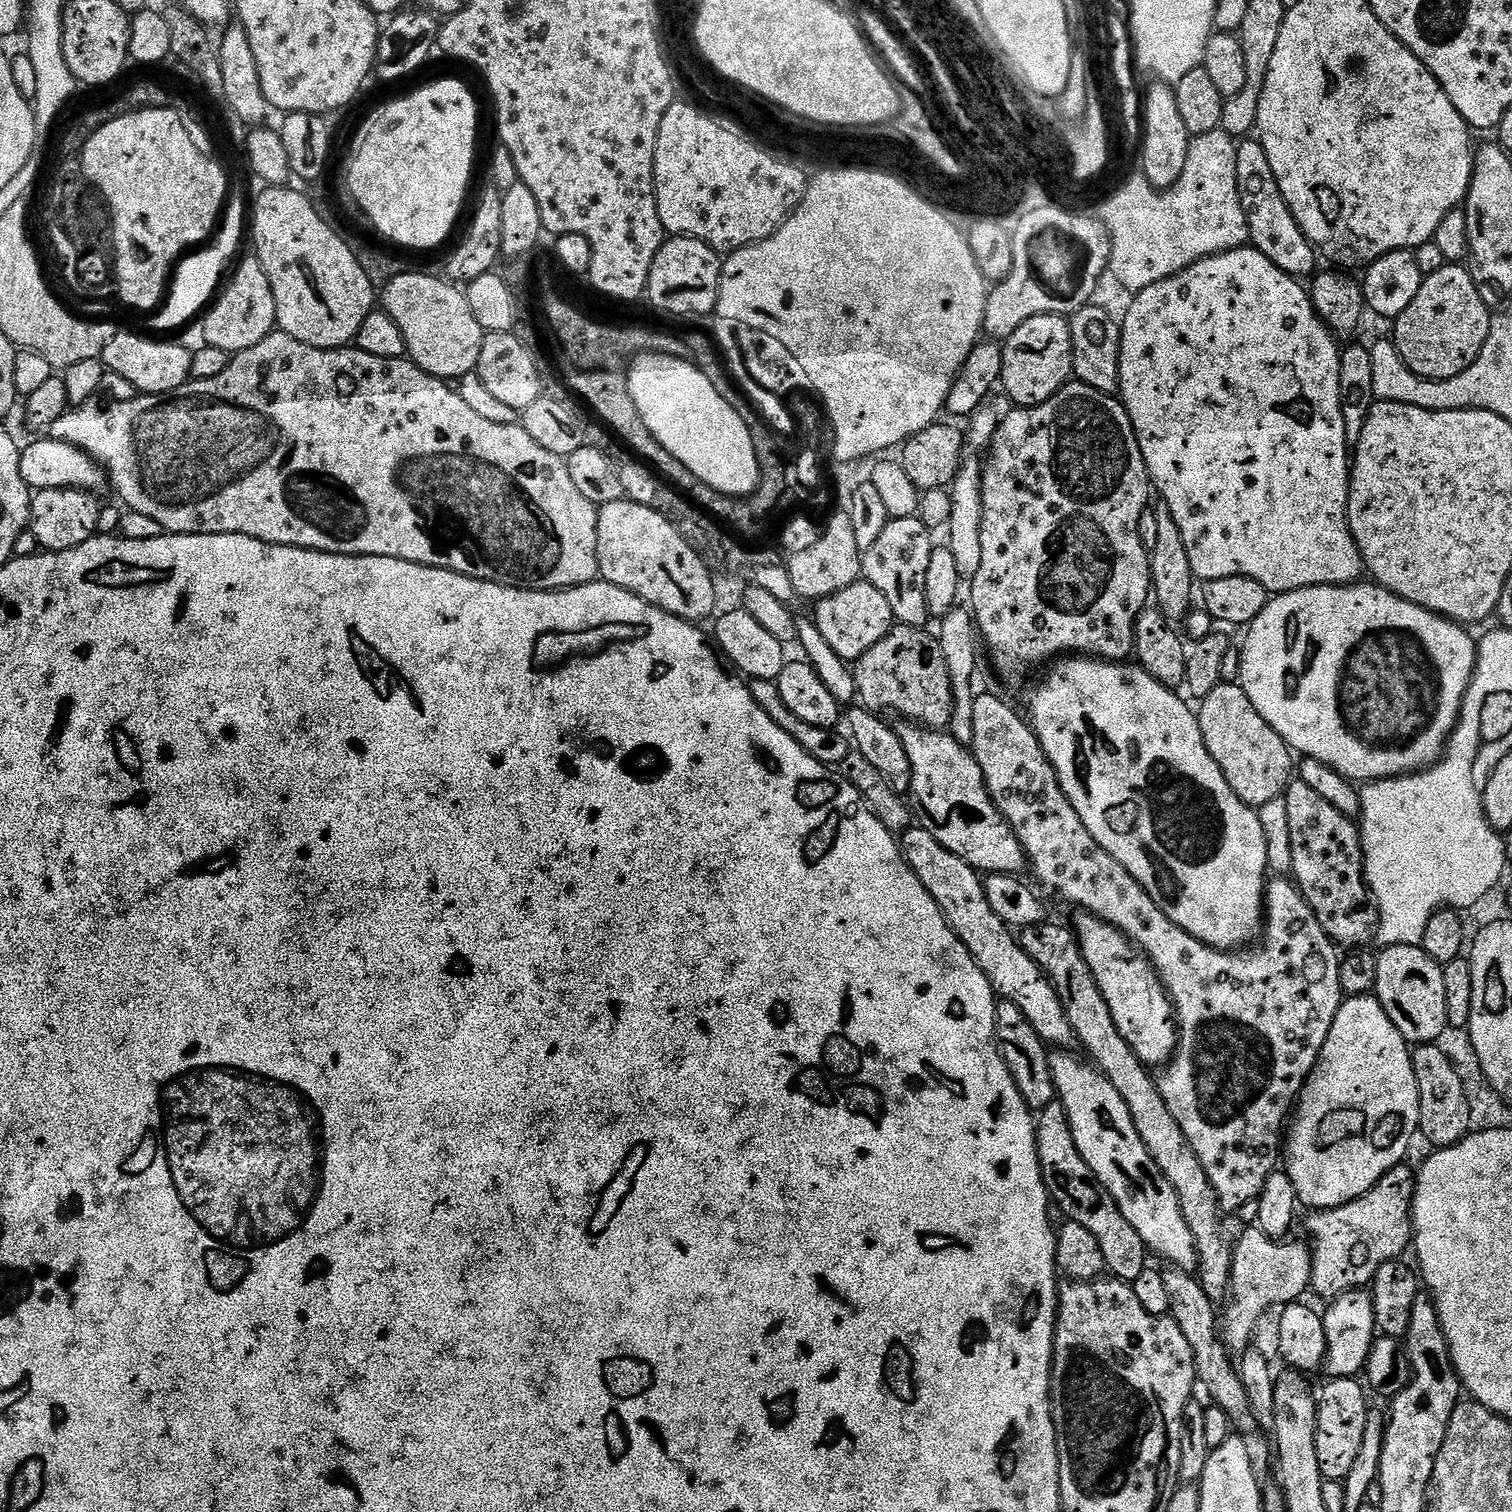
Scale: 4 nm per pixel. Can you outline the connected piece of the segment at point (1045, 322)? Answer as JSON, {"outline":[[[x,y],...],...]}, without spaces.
{"outline":[[[1039,316],[1022,322],[1010,338],[1003,341],[1004,358],[1000,384],[1013,405],[1033,408],[1058,394],[1072,375],[1072,335],[1070,323],[1063,316]]]}

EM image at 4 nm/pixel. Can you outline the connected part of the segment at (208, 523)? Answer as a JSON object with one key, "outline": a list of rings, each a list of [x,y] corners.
{"outline":[[[273,330],[269,336],[262,338],[262,342],[258,342],[258,346],[250,346],[246,350],[235,353],[229,359],[226,370],[222,370],[222,374],[218,374],[218,378],[206,378],[205,380],[192,378],[181,388],[174,389],[173,392],[167,392],[161,396],[138,394],[130,402],[114,402],[107,398],[90,399],[85,404],[69,407],[68,411],[62,414],[62,418],[58,418],[58,422],[52,424],[50,436],[53,440],[73,444],[75,448],[82,448],[85,452],[91,454],[100,463],[100,467],[104,469],[110,484],[116,487],[117,494],[124,499],[125,505],[123,504],[123,507],[125,509],[138,514],[147,514],[150,518],[154,518],[154,522],[158,522],[158,526],[164,528],[165,533],[174,536],[238,534],[239,536],[249,536],[255,540],[261,540],[267,544],[281,544],[291,548],[308,548],[312,552],[339,552],[341,556],[398,558],[406,562],[425,564],[431,568],[445,568],[475,580],[489,580],[495,584],[509,584],[512,588],[530,588],[537,592],[554,592],[566,588],[577,588],[583,584],[593,583],[600,574],[600,563],[598,562],[598,508],[597,505],[590,503],[578,491],[578,486],[574,486],[574,481],[570,478],[567,459],[558,454],[550,454],[550,450],[542,450],[542,446],[538,446],[538,442],[534,442],[534,438],[530,438],[530,434],[526,434],[526,430],[519,423],[510,426],[498,426],[498,422],[489,422],[487,418],[481,418],[467,402],[462,402],[459,391],[455,387],[449,386],[437,376],[426,374],[417,364],[413,364],[407,358],[398,360],[394,358],[374,358],[374,354],[366,354],[361,348],[355,346],[315,348],[306,342],[298,342],[294,338],[290,338],[290,334]]]}

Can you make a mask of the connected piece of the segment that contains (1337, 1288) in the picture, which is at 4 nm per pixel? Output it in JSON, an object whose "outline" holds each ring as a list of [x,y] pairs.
{"outline":[[[1407,1163],[1399,1164],[1394,1166],[1389,1172],[1382,1177],[1370,1190],[1366,1190],[1366,1194],[1362,1194],[1358,1198],[1354,1198],[1354,1202],[1346,1202],[1342,1206],[1337,1208],[1322,1208],[1311,1213],[1312,1216],[1308,1220],[1308,1236],[1307,1239],[1310,1241],[1310,1247],[1313,1258],[1313,1270],[1312,1270],[1312,1283],[1311,1291],[1317,1292],[1320,1296],[1328,1296],[1327,1298],[1335,1298],[1341,1296],[1344,1292],[1355,1292],[1363,1289],[1365,1286],[1371,1285],[1374,1274],[1378,1274],[1378,1266],[1382,1266],[1386,1262],[1391,1260],[1399,1260],[1405,1254],[1404,1251],[1409,1251],[1410,1245],[1414,1240],[1414,1233],[1412,1231],[1412,1195],[1416,1189],[1416,1172],[1413,1169],[1408,1169]]]}

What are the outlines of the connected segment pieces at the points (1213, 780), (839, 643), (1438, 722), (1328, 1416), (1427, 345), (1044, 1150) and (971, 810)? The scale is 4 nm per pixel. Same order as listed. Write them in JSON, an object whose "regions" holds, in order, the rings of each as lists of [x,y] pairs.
{"regions":[[[[1072,654],[1067,658],[1057,659],[1048,670],[1044,681],[1028,696],[1026,716],[1032,725],[1032,731],[1040,739],[1046,758],[1056,772],[1061,790],[1066,794],[1070,806],[1078,810],[1078,818],[1082,818],[1086,830],[1090,830],[1094,842],[1098,842],[1098,846],[1102,846],[1102,850],[1106,850],[1106,854],[1110,854],[1114,862],[1126,866],[1138,886],[1142,886],[1142,890],[1146,890],[1146,894],[1154,898],[1158,910],[1162,910],[1162,914],[1166,914],[1166,918],[1170,918],[1174,926],[1182,926],[1186,934],[1198,938],[1203,944],[1209,944],[1211,948],[1221,950],[1239,950],[1251,945],[1261,935],[1262,917],[1266,911],[1264,890],[1266,873],[1269,871],[1266,834],[1263,833],[1262,823],[1259,822],[1257,809],[1242,802],[1242,798],[1238,798],[1238,794],[1230,790],[1226,774],[1222,774],[1218,762],[1210,758],[1210,750],[1206,750],[1197,713],[1188,709],[1189,701],[1183,695],[1176,696],[1180,694],[1167,688],[1162,682],[1150,678],[1150,674],[1146,674],[1146,670],[1135,662],[1109,662]]],[[[857,582],[846,586],[846,590],[838,590],[838,594],[830,594],[826,598],[815,601],[814,621],[823,638],[830,644],[838,658],[845,662],[854,662],[874,646],[874,642],[882,642],[886,634],[894,627],[890,602],[886,602],[886,594],[873,584]]],[[[1353,582],[1351,584],[1335,584],[1334,586],[1314,586],[1313,588],[1299,588],[1293,592],[1281,592],[1273,595],[1271,599],[1269,599],[1268,605],[1262,610],[1262,614],[1258,614],[1258,618],[1254,618],[1252,623],[1247,625],[1246,632],[1248,632],[1248,637],[1244,640],[1244,646],[1242,645],[1239,649],[1241,668],[1238,683],[1240,687],[1243,688],[1244,693],[1250,698],[1250,702],[1254,702],[1254,710],[1258,710],[1258,714],[1262,714],[1262,718],[1266,718],[1266,722],[1270,722],[1270,726],[1288,743],[1293,753],[1299,754],[1301,757],[1309,760],[1322,762],[1326,766],[1333,768],[1338,774],[1342,774],[1347,780],[1353,782],[1371,782],[1374,780],[1385,780],[1391,776],[1406,776],[1429,767],[1430,762],[1435,762],[1444,755],[1448,738],[1456,729],[1456,724],[1460,720],[1460,707],[1464,701],[1464,695],[1472,681],[1473,673],[1476,672],[1476,650],[1478,647],[1474,636],[1472,640],[1471,634],[1468,633],[1471,631],[1469,631],[1467,627],[1457,624],[1455,620],[1447,620],[1444,616],[1437,616],[1436,613],[1426,610],[1422,606],[1411,604],[1408,600],[1394,595],[1390,590],[1380,587],[1380,585],[1375,582],[1364,583],[1365,582]]],[[[1337,1376],[1327,1382],[1329,1384],[1321,1392],[1319,1389],[1316,1401],[1314,1447],[1318,1450],[1318,1467],[1322,1470],[1324,1479],[1343,1482],[1358,1459],[1362,1437],[1366,1435],[1370,1407],[1369,1393],[1359,1379],[1351,1376]]],[[[1448,262],[1442,270],[1424,277],[1414,302],[1396,317],[1390,339],[1402,362],[1414,374],[1427,380],[1454,378],[1454,374],[1462,374],[1482,354],[1493,315],[1493,309],[1482,302],[1482,294],[1478,294],[1478,286],[1474,286],[1467,267]]],[[[1059,1099],[1050,1102],[1050,1106],[1039,1109],[1035,1117],[1036,1122],[1036,1149],[1040,1159],[1040,1173],[1044,1179],[1044,1184],[1048,1188],[1049,1197],[1061,1208],[1067,1219],[1078,1222],[1094,1234],[1094,1239],[1098,1241],[1098,1246],[1102,1250],[1105,1269],[1115,1279],[1131,1282],[1142,1274],[1142,1270],[1149,1267],[1150,1253],[1144,1246],[1144,1240],[1122,1218],[1122,1210],[1110,1198],[1110,1194],[1098,1182],[1094,1170],[1086,1166],[1082,1154],[1078,1154],[1078,1146],[1074,1146],[1074,1134],[1070,1130],[1068,1112],[1060,1104]]],[[[915,722],[897,723],[895,729],[910,758],[910,807],[919,827],[930,830],[950,854],[958,854],[962,862],[981,874],[1014,876],[1023,873],[1026,868],[1024,848],[990,798],[982,766],[978,766],[971,751],[944,730],[925,728]]]]}

